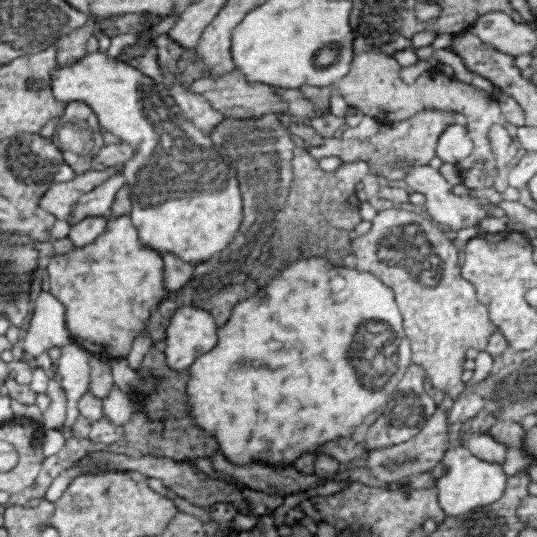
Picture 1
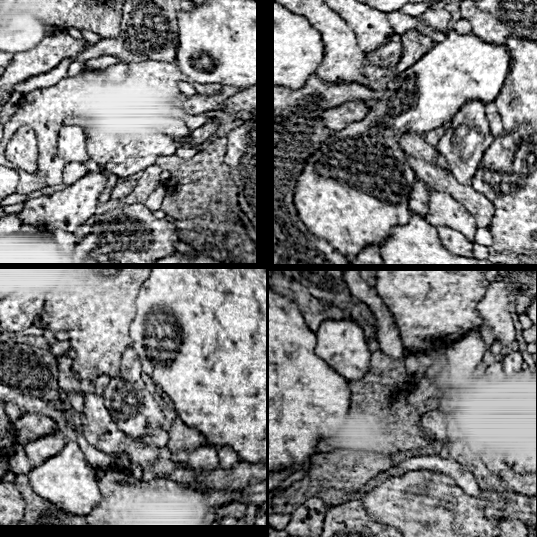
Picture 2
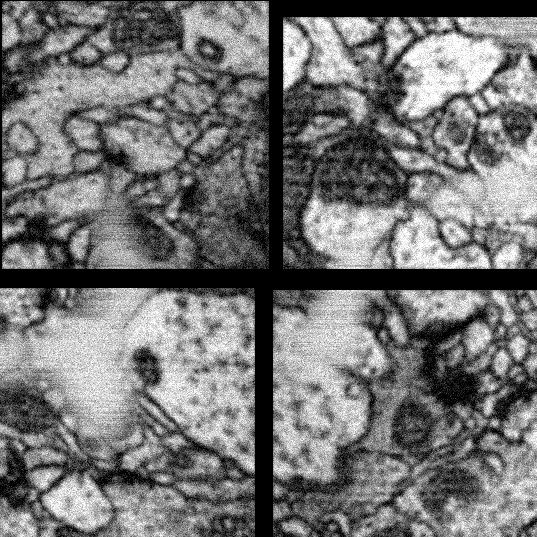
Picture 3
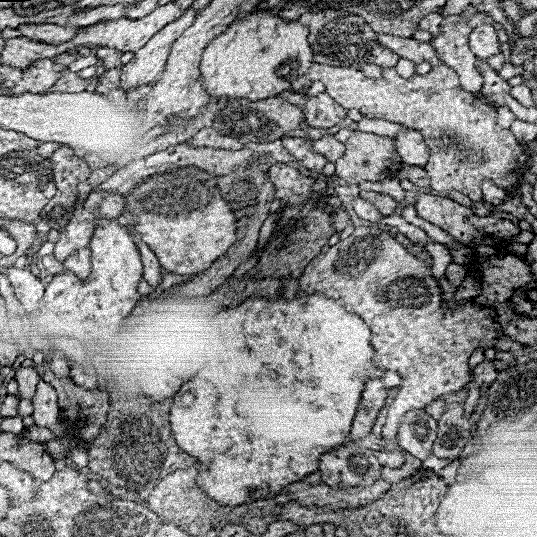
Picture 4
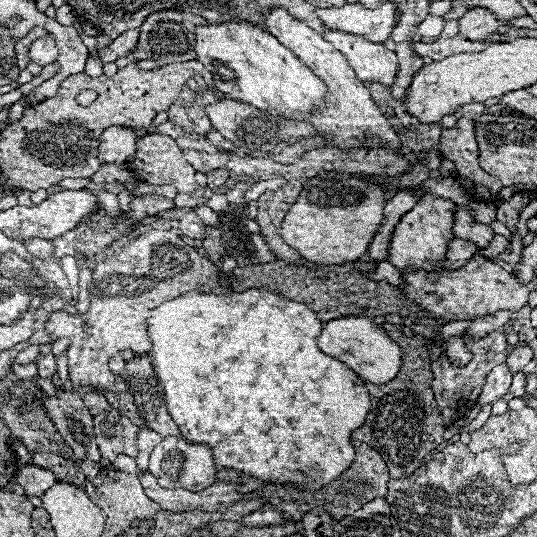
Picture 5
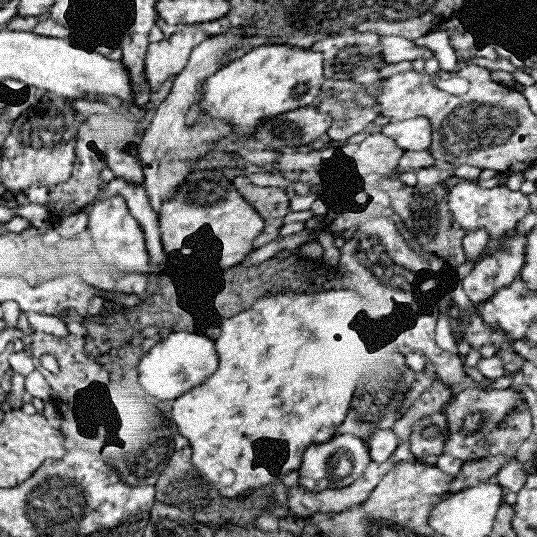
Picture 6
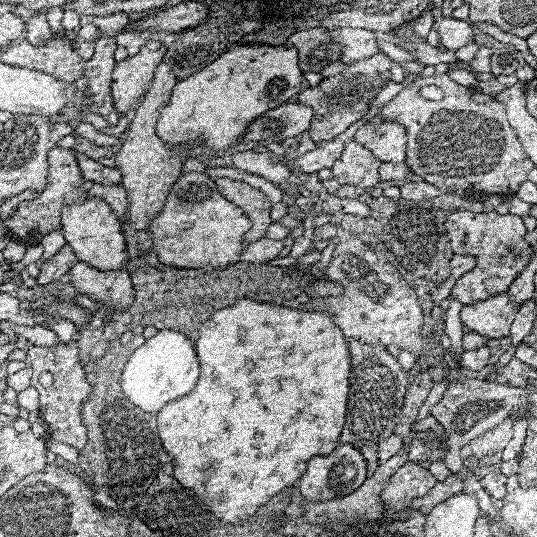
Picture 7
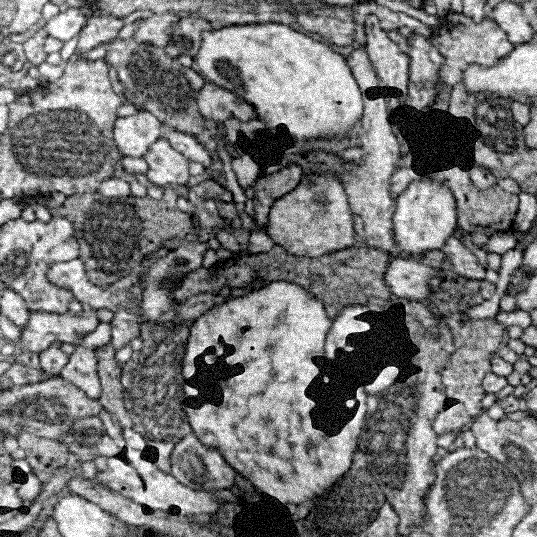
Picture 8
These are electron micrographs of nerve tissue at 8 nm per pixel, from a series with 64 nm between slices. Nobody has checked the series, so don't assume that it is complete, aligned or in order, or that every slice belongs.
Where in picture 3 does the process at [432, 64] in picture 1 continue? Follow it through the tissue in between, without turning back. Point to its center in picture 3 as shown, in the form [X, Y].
[117, 61]

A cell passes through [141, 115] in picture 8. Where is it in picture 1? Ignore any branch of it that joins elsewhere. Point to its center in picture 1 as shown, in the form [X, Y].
[455, 145]

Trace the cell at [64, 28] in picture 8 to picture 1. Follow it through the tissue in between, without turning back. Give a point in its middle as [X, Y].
[495, 29]

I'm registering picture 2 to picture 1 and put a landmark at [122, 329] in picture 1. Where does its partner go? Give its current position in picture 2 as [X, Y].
[412, 330]

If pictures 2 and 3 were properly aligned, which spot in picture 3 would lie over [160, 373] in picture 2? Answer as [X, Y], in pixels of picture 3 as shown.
[150, 396]

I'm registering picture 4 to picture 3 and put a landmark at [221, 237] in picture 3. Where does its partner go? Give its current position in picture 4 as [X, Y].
[294, 251]

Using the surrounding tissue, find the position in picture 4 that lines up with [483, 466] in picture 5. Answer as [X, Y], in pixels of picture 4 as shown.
[34, 492]

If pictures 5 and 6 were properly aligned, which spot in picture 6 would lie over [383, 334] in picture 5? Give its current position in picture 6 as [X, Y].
[159, 350]

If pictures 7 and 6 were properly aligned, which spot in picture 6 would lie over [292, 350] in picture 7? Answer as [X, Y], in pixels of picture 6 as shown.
[304, 337]

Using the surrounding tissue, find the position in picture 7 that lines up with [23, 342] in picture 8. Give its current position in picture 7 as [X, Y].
[510, 333]

